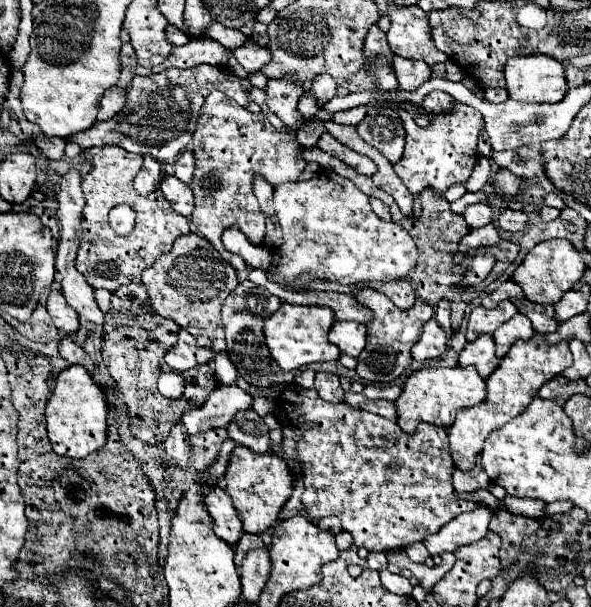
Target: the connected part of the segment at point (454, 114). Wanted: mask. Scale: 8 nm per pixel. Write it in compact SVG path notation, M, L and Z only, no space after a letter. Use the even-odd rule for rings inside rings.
M455 102L449 112L433 116L427 128L419 128L413 120L413 114L409 114L407 110L399 110L399 116L405 128L405 154L393 168L397 176L403 180L403 184L409 188L409 192L413 194L415 198L413 210L417 216L421 214L419 198L425 188L431 188L435 194L444 195L451 184L469 180L471 170L479 160L477 140L483 132L485 122L479 110L461 102Z

